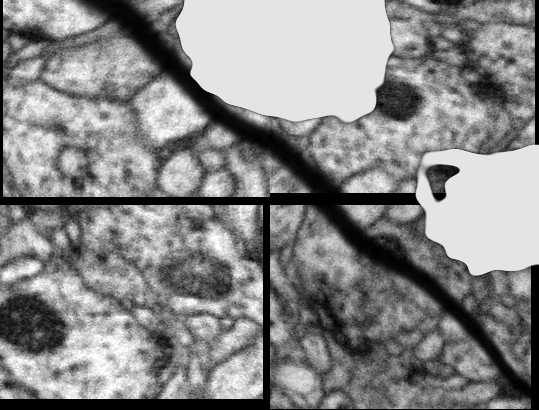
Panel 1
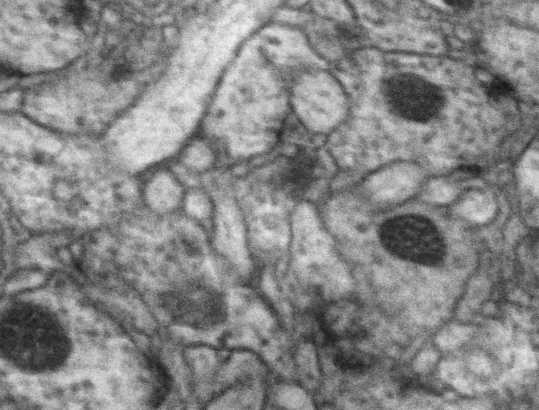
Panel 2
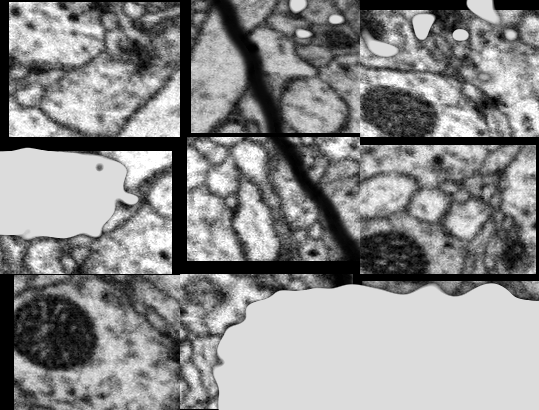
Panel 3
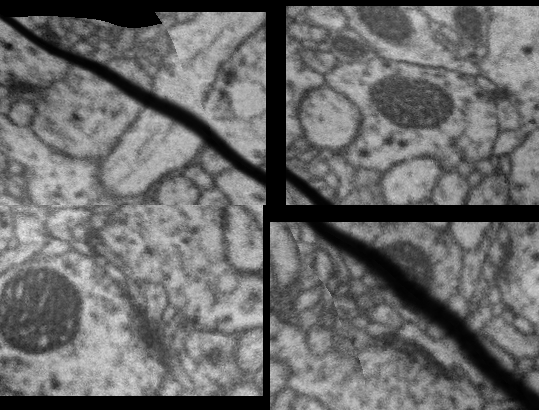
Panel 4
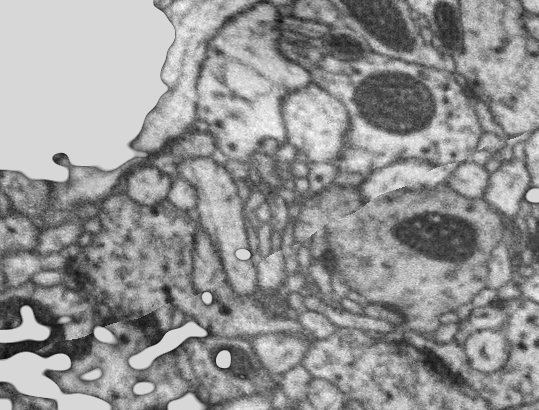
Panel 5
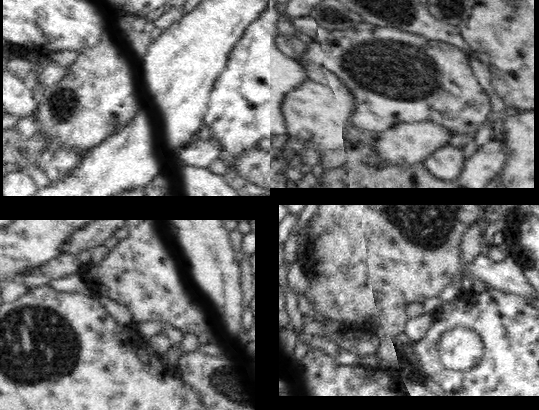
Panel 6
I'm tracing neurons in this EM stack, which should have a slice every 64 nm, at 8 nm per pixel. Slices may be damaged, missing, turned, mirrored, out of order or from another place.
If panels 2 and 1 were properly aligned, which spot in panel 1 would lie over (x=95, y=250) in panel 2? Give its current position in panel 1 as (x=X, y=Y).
(x=93, y=230)

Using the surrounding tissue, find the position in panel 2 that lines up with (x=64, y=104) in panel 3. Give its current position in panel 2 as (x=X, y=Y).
(x=46, y=107)

